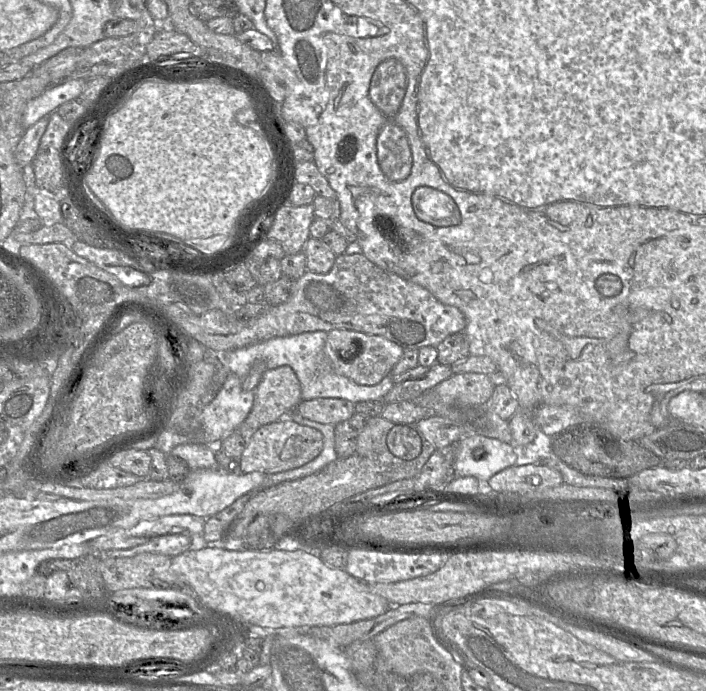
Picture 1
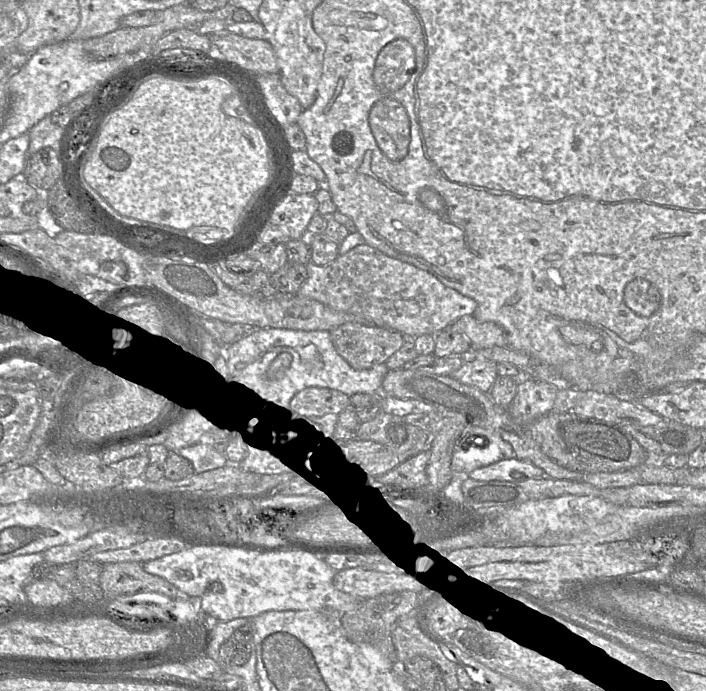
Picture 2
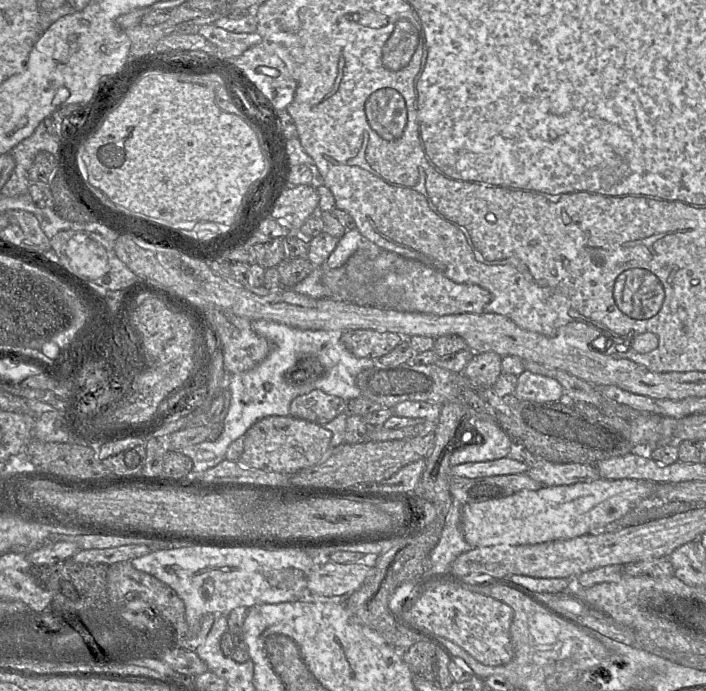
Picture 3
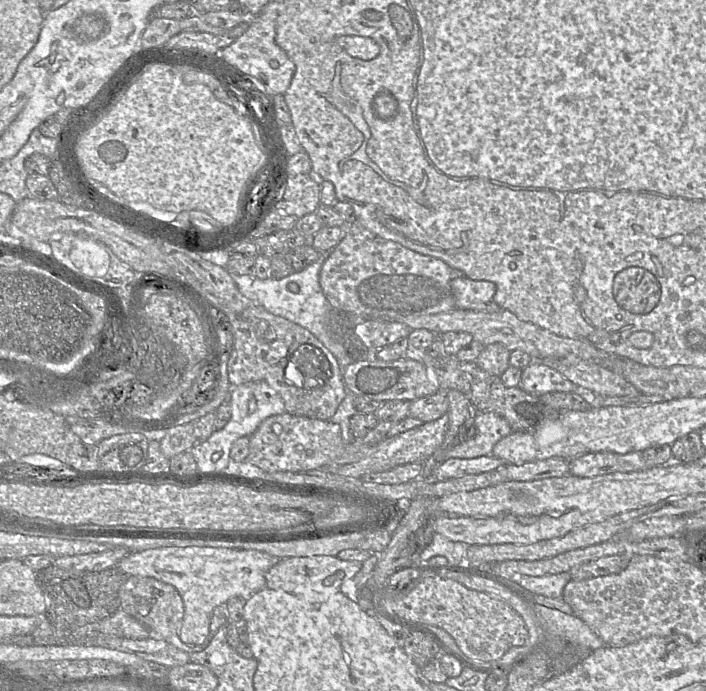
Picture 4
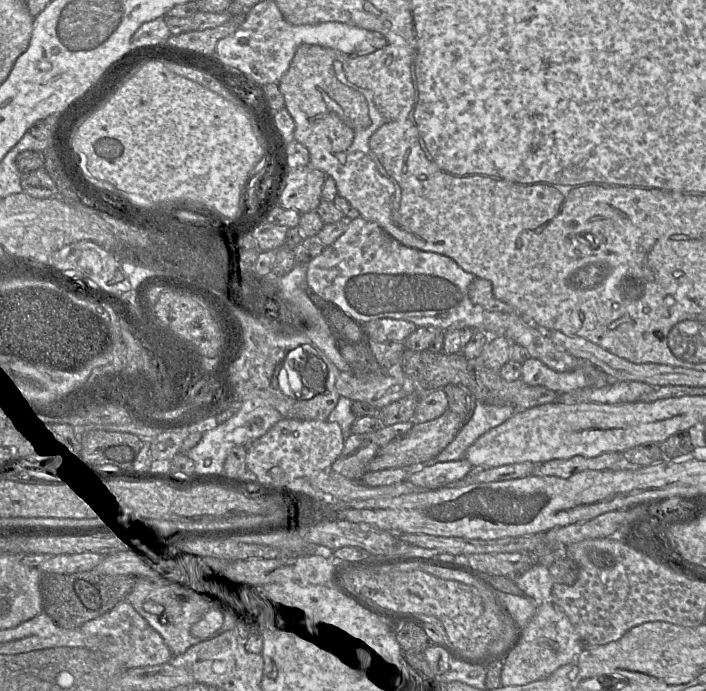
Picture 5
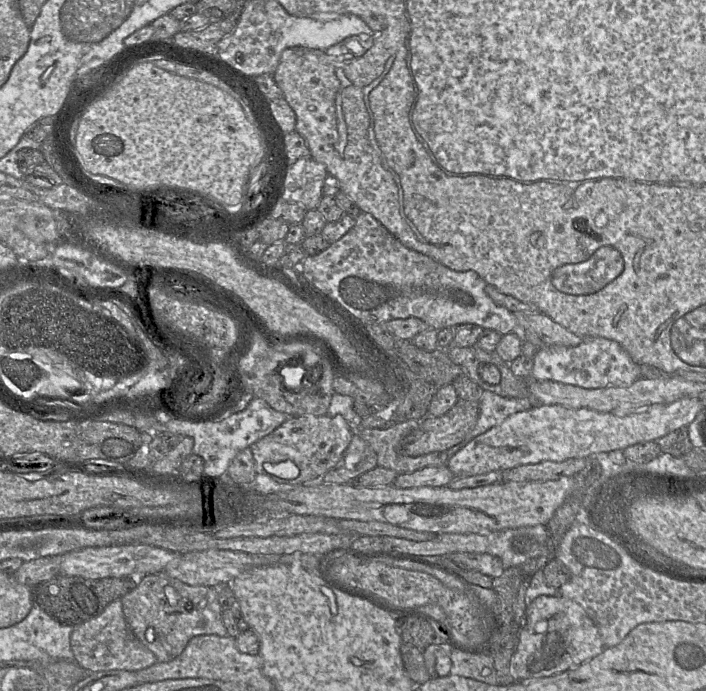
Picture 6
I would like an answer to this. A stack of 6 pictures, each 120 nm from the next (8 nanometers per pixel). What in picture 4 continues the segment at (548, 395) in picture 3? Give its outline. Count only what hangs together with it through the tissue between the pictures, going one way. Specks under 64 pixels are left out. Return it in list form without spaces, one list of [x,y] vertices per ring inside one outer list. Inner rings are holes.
[[[533,360],[522,369],[519,387],[527,393],[543,395],[549,392],[572,392],[576,385],[553,368]]]

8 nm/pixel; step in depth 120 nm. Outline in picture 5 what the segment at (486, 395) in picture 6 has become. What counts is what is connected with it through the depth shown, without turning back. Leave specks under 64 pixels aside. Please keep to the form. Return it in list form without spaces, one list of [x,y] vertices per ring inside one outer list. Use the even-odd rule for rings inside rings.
[[[477,402],[475,410],[466,420],[456,437],[437,455],[439,462],[463,459],[466,450],[484,433],[504,423],[516,413],[511,404],[488,404]]]

